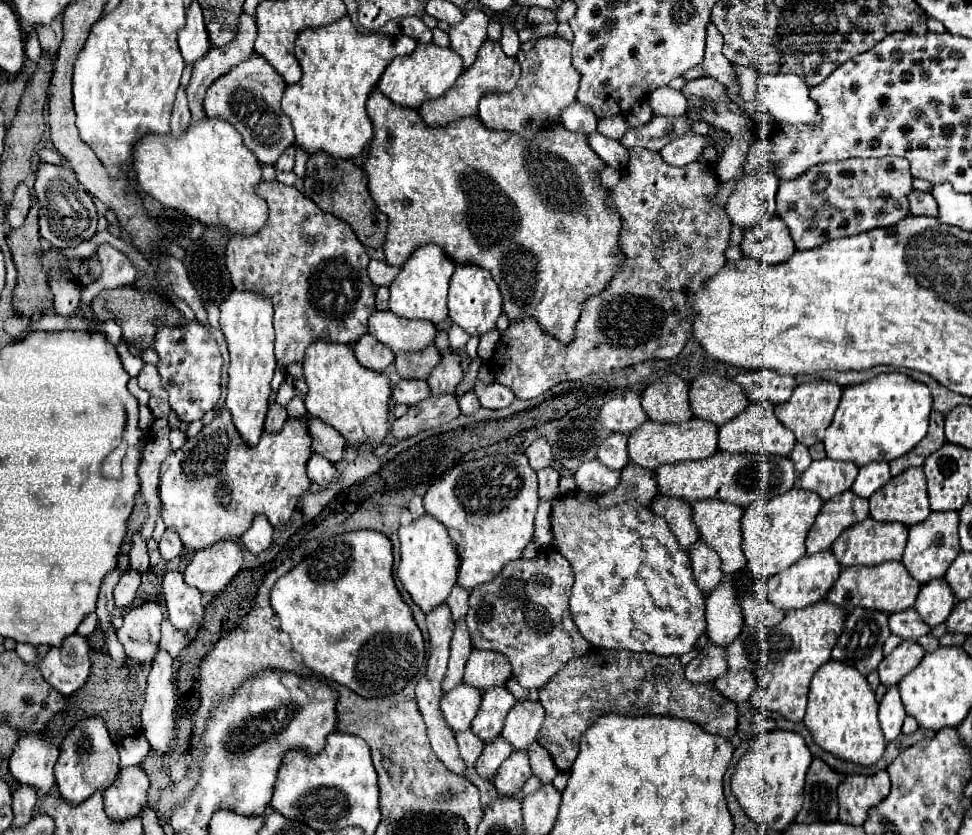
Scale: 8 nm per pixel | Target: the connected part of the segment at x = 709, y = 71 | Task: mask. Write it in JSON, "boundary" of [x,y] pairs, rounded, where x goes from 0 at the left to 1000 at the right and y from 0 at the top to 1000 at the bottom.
{"boundary":[[[730,26],[728,29],[728,43],[726,43],[726,67],[718,79],[710,81],[704,89],[704,93],[714,96],[714,93],[722,93],[722,91],[733,91],[743,101],[751,101],[755,93],[755,84],[753,84],[751,72],[745,69],[743,55],[745,55],[745,46],[739,38],[739,34]]]}

